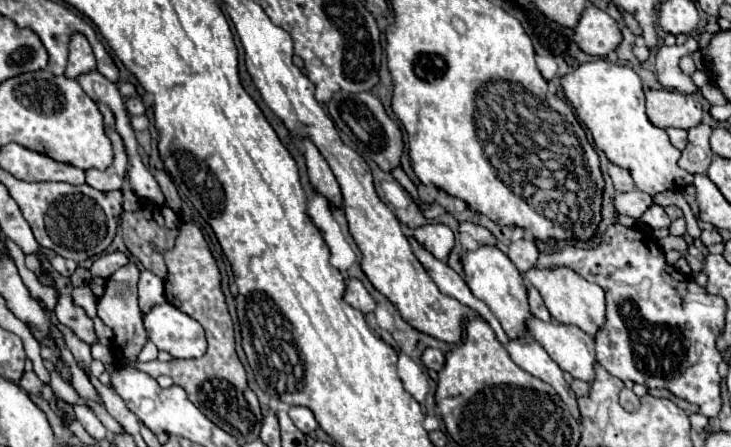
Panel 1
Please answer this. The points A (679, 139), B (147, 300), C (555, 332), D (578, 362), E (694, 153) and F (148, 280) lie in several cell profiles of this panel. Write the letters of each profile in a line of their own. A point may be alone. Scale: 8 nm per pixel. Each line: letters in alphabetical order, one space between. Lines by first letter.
A
B F
C D
E

